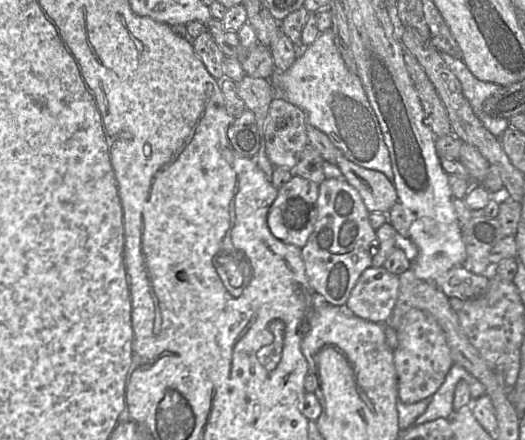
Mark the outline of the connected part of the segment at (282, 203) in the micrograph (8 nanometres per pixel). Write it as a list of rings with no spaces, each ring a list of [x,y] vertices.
[[[293,175],[287,183],[278,189],[277,197],[270,206],[267,223],[274,236],[299,248],[305,246],[317,220],[318,196],[318,184],[301,176]]]

